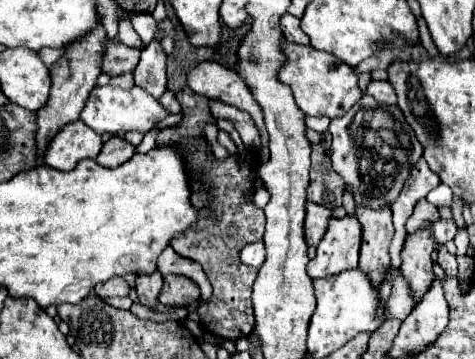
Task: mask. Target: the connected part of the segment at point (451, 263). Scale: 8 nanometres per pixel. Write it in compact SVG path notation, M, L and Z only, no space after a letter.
M440 246L438 250L438 264L442 266L442 270L448 274L448 276L456 276L456 256L448 252L446 246Z

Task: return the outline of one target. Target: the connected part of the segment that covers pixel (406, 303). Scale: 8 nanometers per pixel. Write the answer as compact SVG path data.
M388 270L384 280L388 280L390 276L394 276L394 288L392 288L392 294L388 298L384 318L400 318L400 320L404 320L410 314L410 310L414 310L414 302L410 300L410 290L408 290L408 284L404 282L402 274L396 272L396 270Z

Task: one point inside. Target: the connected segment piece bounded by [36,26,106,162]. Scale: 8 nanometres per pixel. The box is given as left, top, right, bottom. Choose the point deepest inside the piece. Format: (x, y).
(73, 78)

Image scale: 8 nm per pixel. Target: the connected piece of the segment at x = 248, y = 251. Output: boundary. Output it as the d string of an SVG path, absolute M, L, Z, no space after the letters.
M252 242L240 250L240 260L248 266L258 268L258 266L262 266L264 258L266 258L266 250L264 250L262 242Z

